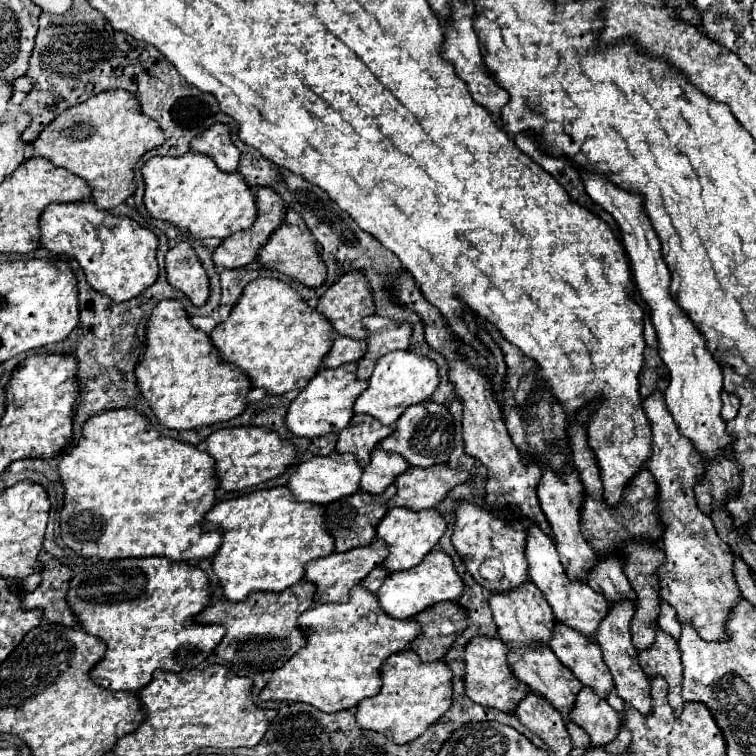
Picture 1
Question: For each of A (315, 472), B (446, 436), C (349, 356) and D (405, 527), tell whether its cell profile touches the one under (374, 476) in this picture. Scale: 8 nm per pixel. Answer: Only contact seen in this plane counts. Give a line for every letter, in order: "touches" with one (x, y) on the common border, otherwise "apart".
A: touches (360, 478)
B: touches (394, 453)
C: apart
D: apart

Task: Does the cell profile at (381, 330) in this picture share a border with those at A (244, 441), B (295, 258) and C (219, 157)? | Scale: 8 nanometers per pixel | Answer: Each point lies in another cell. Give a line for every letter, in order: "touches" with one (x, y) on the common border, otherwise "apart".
A: apart
B: apart
C: apart

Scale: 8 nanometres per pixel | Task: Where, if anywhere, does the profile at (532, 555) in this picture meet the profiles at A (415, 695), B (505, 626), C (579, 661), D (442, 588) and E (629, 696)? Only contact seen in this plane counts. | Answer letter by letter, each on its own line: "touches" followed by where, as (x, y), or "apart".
A: apart
B: touches (544, 597)
C: touches (574, 628)
D: apart
E: touches (599, 621)

